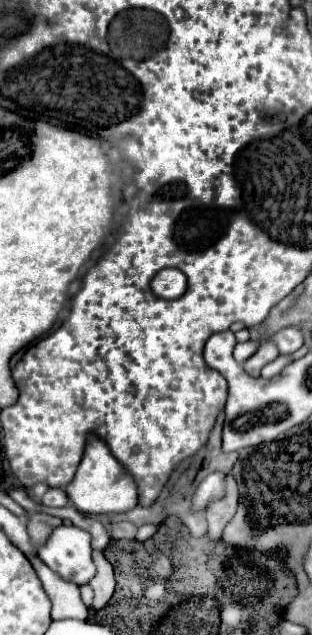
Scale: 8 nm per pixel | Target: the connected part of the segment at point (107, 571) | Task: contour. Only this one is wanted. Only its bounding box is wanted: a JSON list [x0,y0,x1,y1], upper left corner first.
[88,552,114,610]

